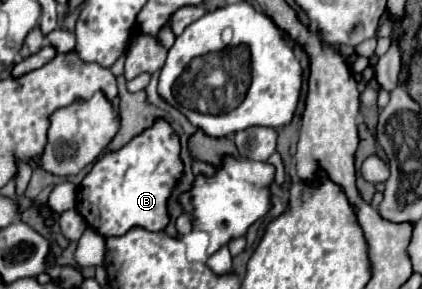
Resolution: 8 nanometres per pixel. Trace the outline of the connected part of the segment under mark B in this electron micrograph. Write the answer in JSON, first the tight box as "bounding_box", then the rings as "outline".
{"bounding_box":[75,118,183,238],"outline":[[[155,118],[149,128],[137,134],[119,152],[99,158],[77,190],[75,210],[97,234],[111,238],[123,236],[133,226],[165,230],[169,224],[167,200],[183,178],[181,142],[165,118]]]}

